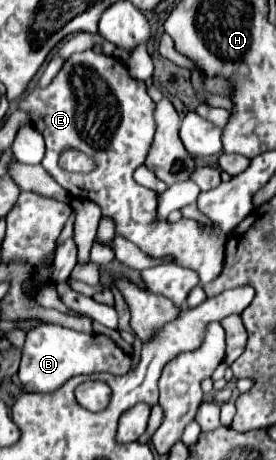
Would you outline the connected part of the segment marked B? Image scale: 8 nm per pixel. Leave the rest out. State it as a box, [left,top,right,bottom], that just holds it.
[18,324,130,392]

